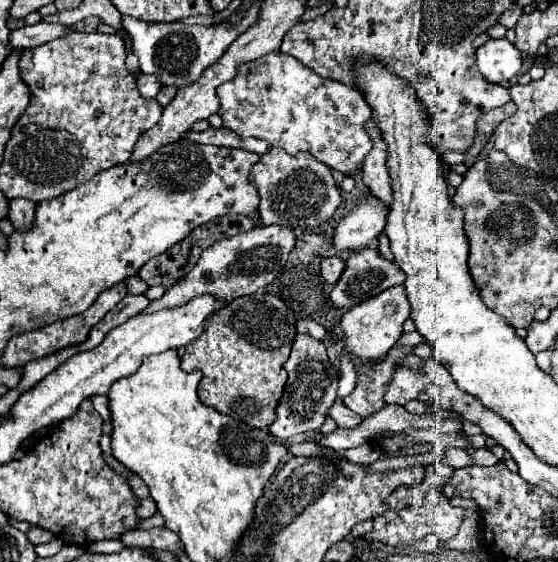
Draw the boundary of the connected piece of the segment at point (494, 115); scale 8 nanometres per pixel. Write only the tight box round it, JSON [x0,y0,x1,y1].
[476,101,516,139]

